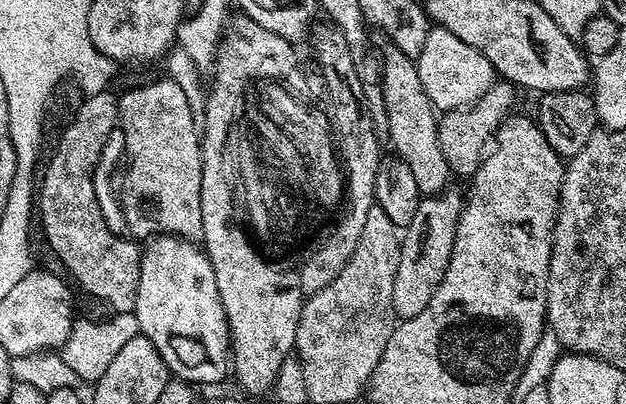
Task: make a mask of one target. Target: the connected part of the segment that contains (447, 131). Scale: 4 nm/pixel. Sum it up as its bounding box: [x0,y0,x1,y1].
[437,80,518,180]

